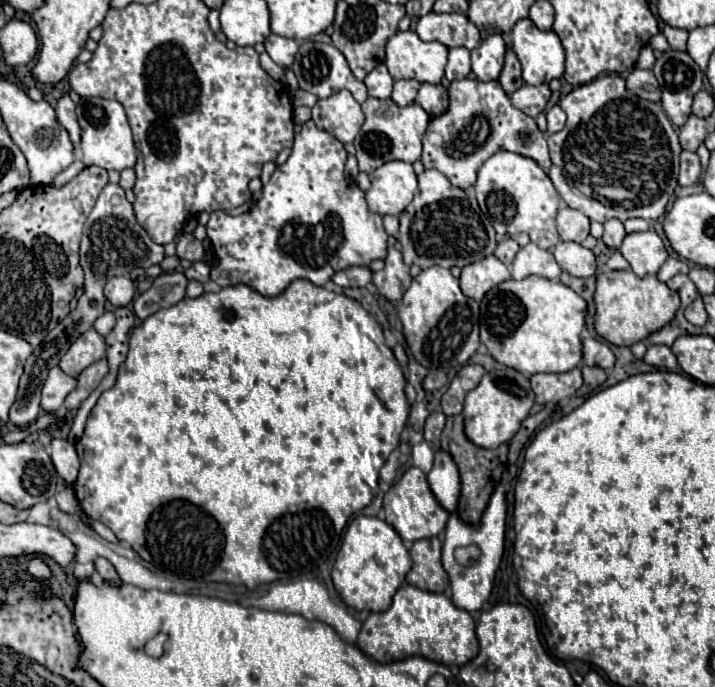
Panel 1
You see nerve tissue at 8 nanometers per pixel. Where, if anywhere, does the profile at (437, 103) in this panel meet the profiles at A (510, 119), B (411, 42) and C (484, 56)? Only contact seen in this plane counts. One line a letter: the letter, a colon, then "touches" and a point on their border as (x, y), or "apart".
A: touches (447, 107)
B: touches (430, 83)
C: apart

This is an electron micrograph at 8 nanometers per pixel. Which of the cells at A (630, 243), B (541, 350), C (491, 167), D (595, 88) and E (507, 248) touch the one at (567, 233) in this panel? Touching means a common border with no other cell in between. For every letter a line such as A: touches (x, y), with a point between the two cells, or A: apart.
A: apart
B: apart
C: touches (556, 226)
D: touches (581, 212)
E: apart

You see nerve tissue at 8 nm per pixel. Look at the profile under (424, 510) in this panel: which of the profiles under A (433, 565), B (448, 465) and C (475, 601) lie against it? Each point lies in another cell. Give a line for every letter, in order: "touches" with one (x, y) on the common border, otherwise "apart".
A: touches (423, 538)
B: touches (435, 496)
C: touches (446, 522)

